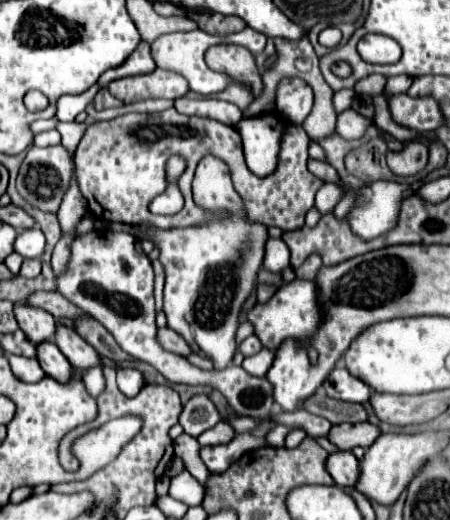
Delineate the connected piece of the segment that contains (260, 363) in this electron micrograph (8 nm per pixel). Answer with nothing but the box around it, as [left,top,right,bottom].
[242,348,274,376]

